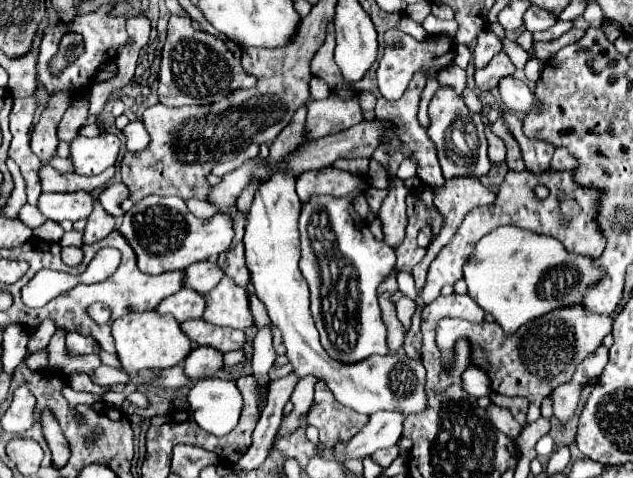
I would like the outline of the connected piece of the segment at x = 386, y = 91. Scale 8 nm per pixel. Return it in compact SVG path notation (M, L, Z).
M391 29L385 33L385 51L383 57L379 61L379 69L377 69L377 81L379 81L379 91L385 99L399 99L403 95L403 91L407 89L411 77L415 73L423 73L425 77L435 79L439 75L439 71L447 69L455 59L455 41L447 35L429 35L423 41L415 41L411 35Z

